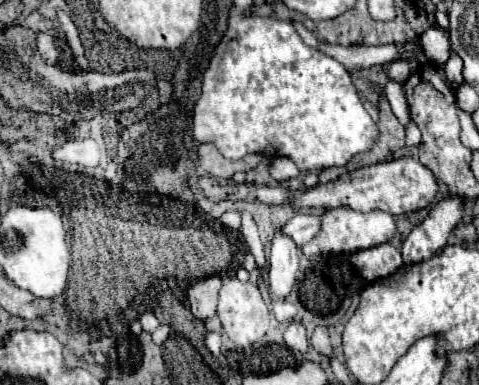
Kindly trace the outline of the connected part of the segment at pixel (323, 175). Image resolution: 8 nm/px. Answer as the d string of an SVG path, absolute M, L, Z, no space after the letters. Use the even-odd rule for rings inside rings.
M344 166L344 168L326 168L326 170L322 170L322 172L320 172L318 180L320 180L320 184L326 184L326 182L332 182L332 180L336 180L338 176L346 174L346 172L348 172L348 170L346 170L346 166Z

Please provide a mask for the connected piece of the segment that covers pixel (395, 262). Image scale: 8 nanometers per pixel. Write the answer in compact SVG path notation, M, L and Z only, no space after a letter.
M380 244L376 248L356 252L348 260L358 268L358 272L368 282L376 282L380 278L386 278L402 266L402 256L392 244Z

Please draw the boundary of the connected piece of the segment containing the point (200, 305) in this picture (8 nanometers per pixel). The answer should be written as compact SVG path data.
M218 276L202 278L190 286L188 302L190 302L192 314L198 320L206 322L216 314L216 300L218 300L220 286L222 286L222 280Z

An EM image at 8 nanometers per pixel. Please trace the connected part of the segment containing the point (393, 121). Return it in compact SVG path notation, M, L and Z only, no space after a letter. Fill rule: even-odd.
M384 94L378 98L378 110L380 110L380 118L378 118L380 140L378 140L376 148L372 148L368 152L368 166L378 164L378 156L380 156L380 162L384 162L392 152L400 150L404 146L404 136L406 136L404 126L392 114L388 98Z

